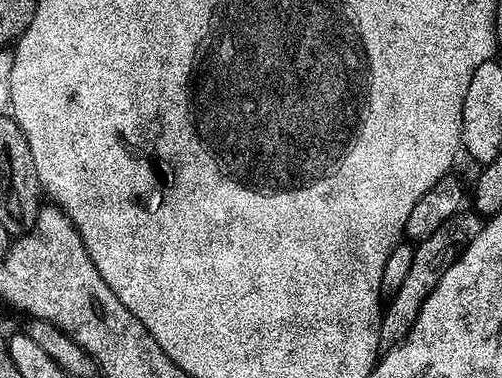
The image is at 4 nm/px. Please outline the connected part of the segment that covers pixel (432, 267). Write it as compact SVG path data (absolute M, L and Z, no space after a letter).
M460 210L454 212L445 222L441 222L441 226L437 226L437 230L432 236L426 236L425 239L414 245L415 253L409 274L406 275L405 282L401 283L400 288L389 296L382 309L383 317L379 331L380 349L392 348L393 345L399 344L407 337L425 298L434 290L437 282L441 282L441 274L445 274L445 270L449 270L449 266L453 266L459 253L467 247L468 242L482 230L483 226L484 221L478 212Z

